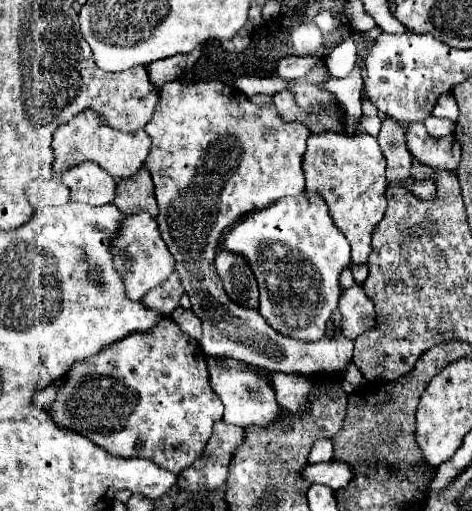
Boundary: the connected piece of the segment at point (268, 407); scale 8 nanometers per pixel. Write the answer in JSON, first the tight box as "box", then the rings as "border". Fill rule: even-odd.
{"box":[207,356,283,428],"border":[[[211,356],[207,358],[207,366],[209,366],[209,376],[211,376],[211,386],[219,394],[219,398],[225,406],[225,416],[223,416],[225,422],[245,428],[249,424],[265,426],[279,418],[283,406],[277,404],[267,378],[261,378],[259,374],[249,372],[249,370],[227,370],[221,366],[219,358],[211,358]]]}

